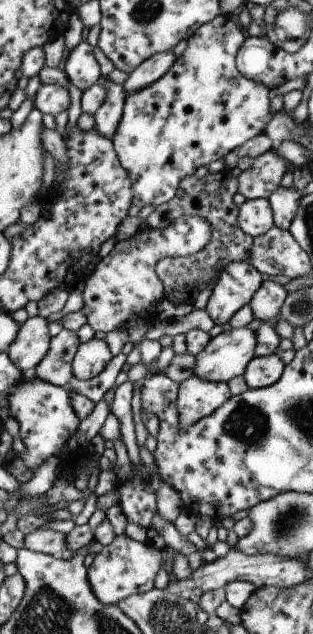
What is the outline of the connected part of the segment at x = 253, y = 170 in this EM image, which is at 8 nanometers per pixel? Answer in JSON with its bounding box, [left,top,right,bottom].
[237,149,292,199]

